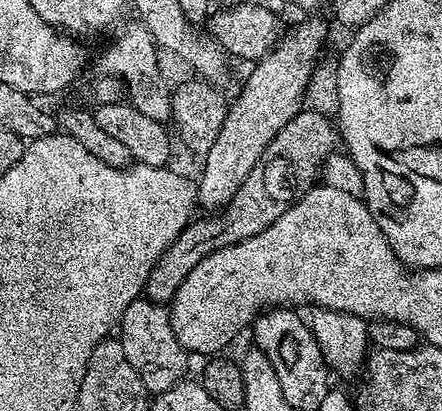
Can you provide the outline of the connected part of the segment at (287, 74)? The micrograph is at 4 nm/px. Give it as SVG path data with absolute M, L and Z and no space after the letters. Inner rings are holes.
M306 18L303 24L298 24L294 29L287 31L281 40L275 45L263 60L257 61L254 68L246 76L246 81L242 84L242 89L238 92L238 97L229 101L224 124L220 129L220 134L216 137L216 142L208 150L202 164L202 177L197 177L196 187L198 190L198 204L206 207L206 210L221 210L228 202L232 202L232 194L240 188L244 178L252 171L252 166L260 162L260 154L296 118L296 114L303 111L302 99L306 96L306 87L310 84L310 79L314 76L314 67L318 64L318 55L322 52L322 47L326 44L326 24L322 18Z

